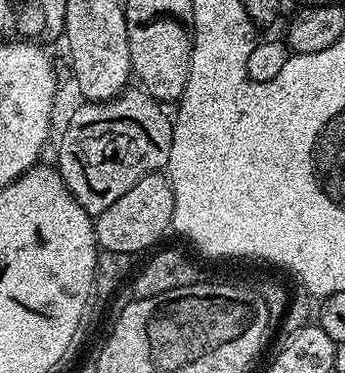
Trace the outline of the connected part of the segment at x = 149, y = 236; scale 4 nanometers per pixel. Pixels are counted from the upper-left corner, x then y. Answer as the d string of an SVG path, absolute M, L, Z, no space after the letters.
M166 173L146 174L137 184L133 184L133 188L129 188L129 192L125 192L125 196L121 196L121 200L117 200L117 204L111 204L94 219L95 241L100 251L138 256L142 250L150 251L158 247L163 233L171 230L174 207L173 188Z

